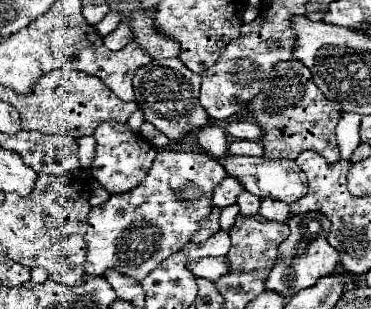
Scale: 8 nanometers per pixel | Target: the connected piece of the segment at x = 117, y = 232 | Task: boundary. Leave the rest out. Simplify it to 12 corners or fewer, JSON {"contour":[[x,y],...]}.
{"contour":[[158,149],[90,209],[86,273],[142,281],[190,243],[224,177]]}

